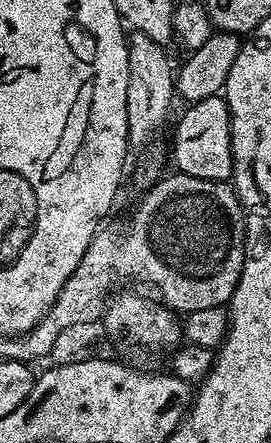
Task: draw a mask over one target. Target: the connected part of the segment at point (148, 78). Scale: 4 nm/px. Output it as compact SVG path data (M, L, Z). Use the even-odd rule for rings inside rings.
M132 31L130 33L129 39L127 41L127 49L129 50L129 94L127 95L127 101L125 102L125 110L127 111L127 121L129 122L129 130L127 131L127 139L129 141L130 147L132 149L135 148L143 148L147 143L150 142L151 139L154 138L155 132L159 132L163 128L163 123L167 120L167 111L171 108L171 99L174 101L176 99L177 93L175 91L175 78L176 73L173 71L173 64L171 68L171 60L166 56L164 45L158 44L157 42L153 42L153 38L149 38L145 34L141 34L140 32Z

